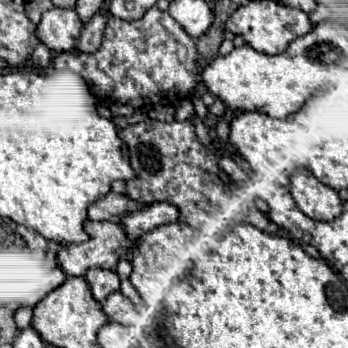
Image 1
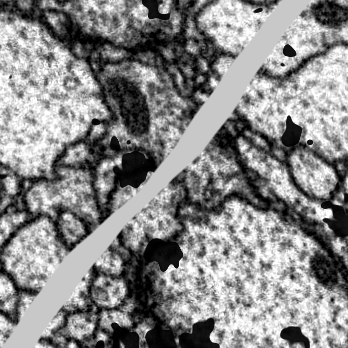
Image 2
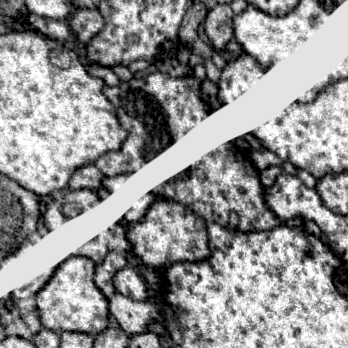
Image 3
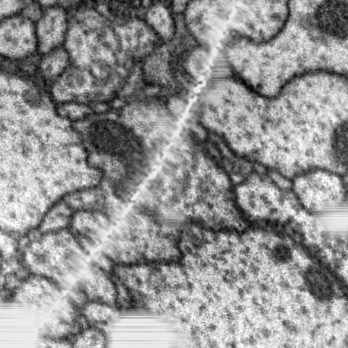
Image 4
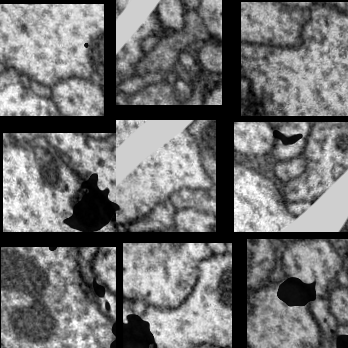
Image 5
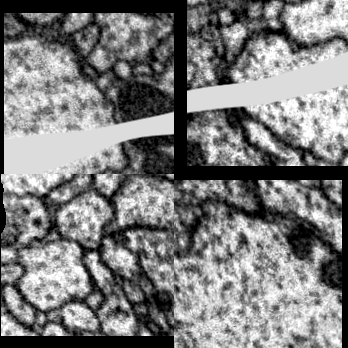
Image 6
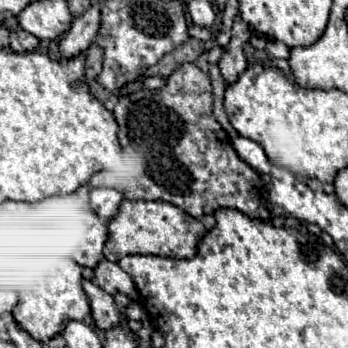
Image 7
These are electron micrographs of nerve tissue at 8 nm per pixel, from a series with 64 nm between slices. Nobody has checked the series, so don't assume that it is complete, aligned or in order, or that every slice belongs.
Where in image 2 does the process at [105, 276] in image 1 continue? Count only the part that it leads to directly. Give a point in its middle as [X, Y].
[71, 227]

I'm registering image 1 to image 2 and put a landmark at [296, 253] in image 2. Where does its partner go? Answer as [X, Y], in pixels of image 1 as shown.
[305, 279]

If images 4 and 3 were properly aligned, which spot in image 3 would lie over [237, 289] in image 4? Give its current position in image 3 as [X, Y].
[264, 291]

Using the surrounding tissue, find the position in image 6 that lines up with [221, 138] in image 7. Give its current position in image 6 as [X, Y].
[230, 122]

